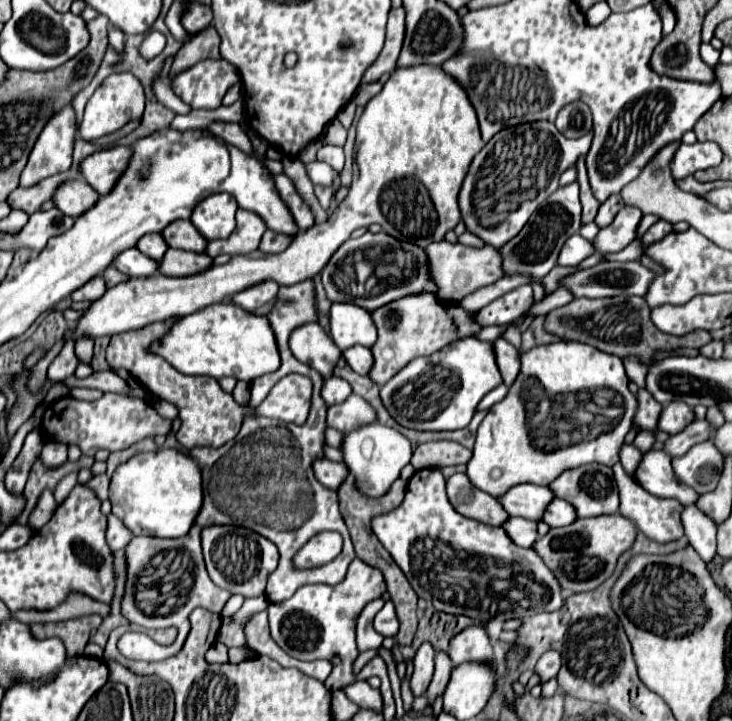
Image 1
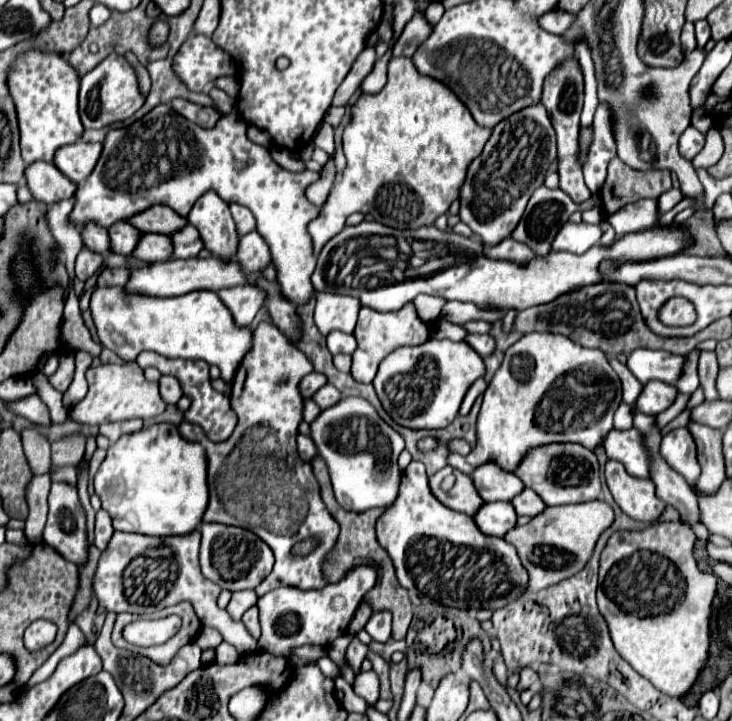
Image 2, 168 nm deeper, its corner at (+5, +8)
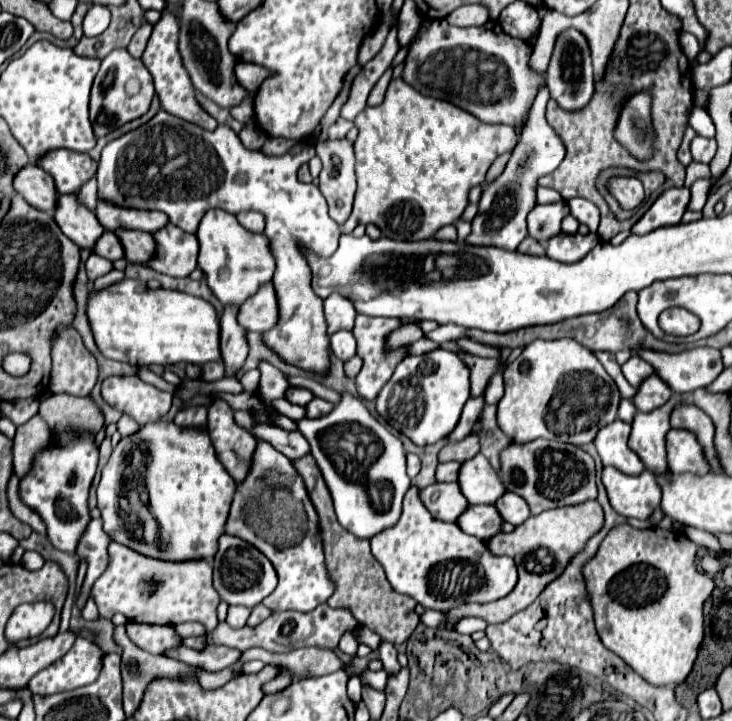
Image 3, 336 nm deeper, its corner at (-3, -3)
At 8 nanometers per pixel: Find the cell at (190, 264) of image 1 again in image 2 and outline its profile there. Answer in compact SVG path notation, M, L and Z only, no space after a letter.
M146 233L146 235L142 235L142 241L138 243L134 257L144 263L158 263L158 261L172 259L172 253L174 253L174 245L172 245L170 237Z

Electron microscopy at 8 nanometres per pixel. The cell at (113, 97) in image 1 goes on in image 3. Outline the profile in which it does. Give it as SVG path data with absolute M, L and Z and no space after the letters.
M126 48L112 50L104 60L102 66L94 78L92 94L90 94L90 122L94 128L94 134L98 138L106 136L112 128L122 126L134 118L140 118L148 112L150 100L154 98L154 84L152 76L142 64L142 60L132 58Z

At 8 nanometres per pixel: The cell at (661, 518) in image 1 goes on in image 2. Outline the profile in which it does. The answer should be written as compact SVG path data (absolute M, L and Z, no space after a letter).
M608 459L604 465L604 475L608 489L612 491L618 507L636 521L658 523L666 505L658 501L656 487L652 481L642 481L638 477L630 477L620 461Z

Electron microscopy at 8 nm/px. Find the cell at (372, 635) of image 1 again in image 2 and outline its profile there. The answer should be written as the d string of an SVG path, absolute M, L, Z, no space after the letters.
M352 635L352 643L350 643L348 651L346 651L346 657L348 657L348 661L350 661L350 665L354 667L356 673L360 671L360 665L362 665L362 661L366 659L366 653L368 653L368 645L362 643L362 641L358 639L358 635Z

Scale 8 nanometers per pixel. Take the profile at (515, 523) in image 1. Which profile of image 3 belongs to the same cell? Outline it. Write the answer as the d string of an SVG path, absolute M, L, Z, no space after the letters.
M468 506L456 522L466 534L476 536L480 540L488 540L490 536L500 532L502 518L498 516L498 510L494 506Z

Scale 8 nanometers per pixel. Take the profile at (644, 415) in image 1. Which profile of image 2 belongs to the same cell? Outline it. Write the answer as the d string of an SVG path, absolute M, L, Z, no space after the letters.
M610 357L610 363L614 365L614 371L618 373L620 381L622 381L622 391L624 391L624 401L628 405L636 405L636 399L642 393L642 385L638 383L638 379L630 373L630 369L626 365L622 365L616 357Z

